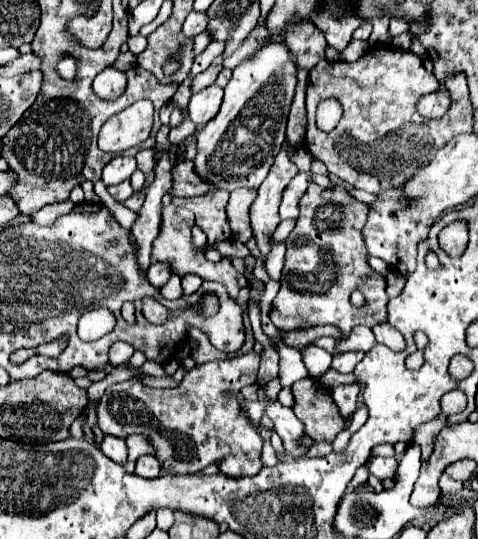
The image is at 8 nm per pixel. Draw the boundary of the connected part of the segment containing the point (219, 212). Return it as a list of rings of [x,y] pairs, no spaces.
[[[218,189],[197,198],[173,198],[173,204],[193,210],[195,224],[207,234],[207,244],[213,244],[215,240],[231,238],[226,215],[229,197],[228,191]]]

